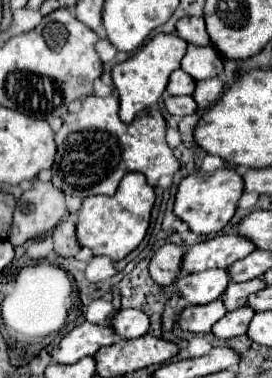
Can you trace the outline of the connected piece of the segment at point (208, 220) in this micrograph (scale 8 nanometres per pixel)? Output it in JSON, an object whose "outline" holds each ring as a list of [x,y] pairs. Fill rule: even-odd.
{"outline":[[[220,169],[212,175],[190,175],[186,179],[182,179],[178,193],[176,193],[176,201],[174,201],[174,215],[188,223],[190,231],[196,235],[210,235],[210,233],[218,233],[222,231],[234,211],[236,211],[236,201],[240,199],[244,191],[244,183],[242,177],[236,171],[228,171],[228,169]]]}

